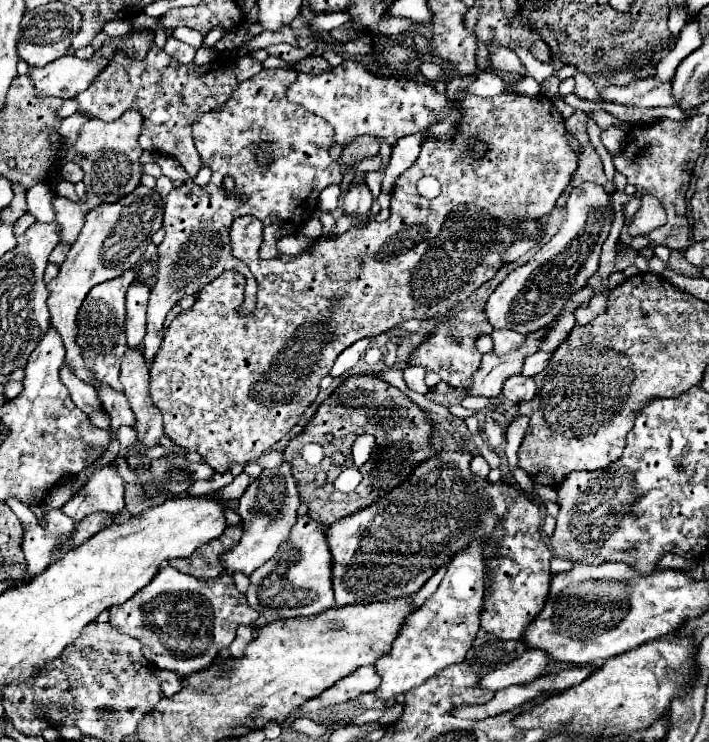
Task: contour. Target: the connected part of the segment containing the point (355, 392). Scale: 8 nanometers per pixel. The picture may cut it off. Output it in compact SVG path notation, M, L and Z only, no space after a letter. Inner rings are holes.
M351 375L347 377L315 411L315 415L305 423L303 431L293 437L285 451L283 451L283 461L291 463L291 471L293 477L297 479L297 487L299 487L299 497L303 503L307 503L309 507L309 517L315 517L317 521L323 521L325 525L331 525L343 517L349 517L351 513L357 513L359 509L371 507L371 503L375 503L379 497L391 493L395 487L403 485L403 479L407 479L415 465L419 465L419 461L427 461L427 457L433 457L433 449L431 449L431 435L435 431L435 423L425 415L425 411L421 411L405 393L401 393L395 385L383 381L377 375ZM331 433L335 437L335 445L327 447L329 451L325 451L325 459L319 465L307 465L301 457L301 449L305 443L317 443L317 441L325 441L325 435ZM371 433L375 437L375 447L373 453L369 457L369 461L365 461L359 467L359 473L363 475L363 481L359 483L359 489L353 493L341 493L339 489L335 489L333 481L337 479L337 475L345 469L345 467L353 467L353 457L351 457L351 447L355 443L355 439L359 435ZM331 451L339 451L345 455L345 463L343 465L333 465L331 461ZM317 471L325 471L327 473L327 483L319 489L315 485L315 475Z

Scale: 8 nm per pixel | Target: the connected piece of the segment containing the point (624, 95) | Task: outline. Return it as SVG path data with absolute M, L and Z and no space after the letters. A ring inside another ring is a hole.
M657 77L635 79L623 87L607 87L601 91L603 101L637 105L637 107L675 107L671 97L671 81L659 81Z

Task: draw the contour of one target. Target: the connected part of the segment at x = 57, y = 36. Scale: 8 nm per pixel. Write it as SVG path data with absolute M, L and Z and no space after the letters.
M53 1L51 5L25 11L23 21L21 21L21 41L17 45L17 53L23 61L27 61L31 67L43 67L57 57L65 55L71 39L77 35L81 23L81 13L75 7L67 7L61 1Z

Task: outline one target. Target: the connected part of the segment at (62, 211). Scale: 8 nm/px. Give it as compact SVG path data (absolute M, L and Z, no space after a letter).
M55 197L53 199L53 209L57 215L57 223L59 223L59 239L63 245L71 245L75 243L81 227L83 227L83 219L85 213L81 209L81 203L69 201L65 197Z

